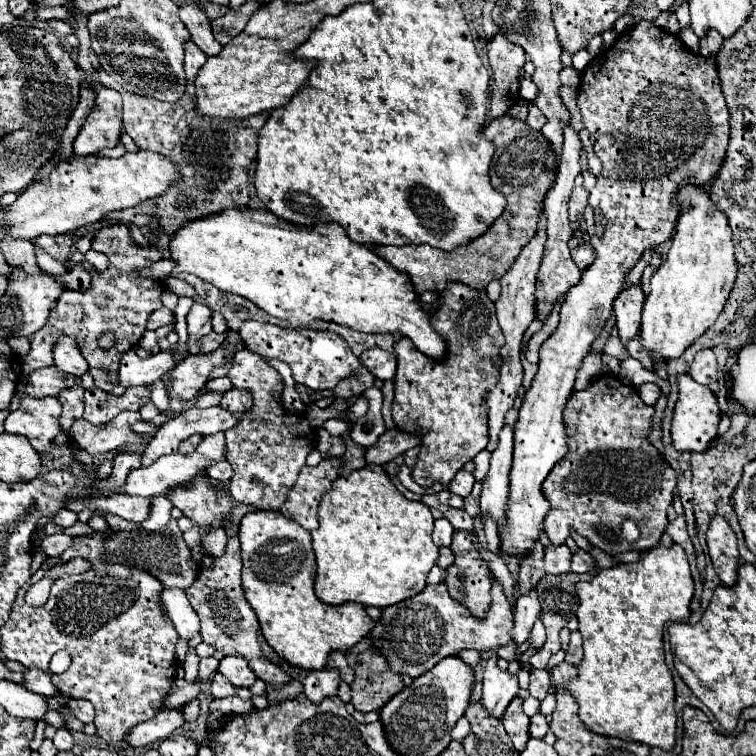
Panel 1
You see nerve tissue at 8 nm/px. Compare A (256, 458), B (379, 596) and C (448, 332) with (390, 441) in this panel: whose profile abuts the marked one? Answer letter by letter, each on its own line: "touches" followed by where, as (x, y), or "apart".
A: apart
B: touches (376, 464)
C: touches (411, 433)

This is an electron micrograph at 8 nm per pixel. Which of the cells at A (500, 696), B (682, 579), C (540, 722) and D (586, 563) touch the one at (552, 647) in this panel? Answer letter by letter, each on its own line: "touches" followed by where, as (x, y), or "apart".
A: apart
B: touches (577, 594)
C: apart
D: touches (580, 573)

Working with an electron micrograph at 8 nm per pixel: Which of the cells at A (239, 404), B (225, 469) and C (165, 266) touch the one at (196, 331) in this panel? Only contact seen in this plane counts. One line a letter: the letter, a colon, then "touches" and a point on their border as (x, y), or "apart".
A: apart
B: apart
C: apart

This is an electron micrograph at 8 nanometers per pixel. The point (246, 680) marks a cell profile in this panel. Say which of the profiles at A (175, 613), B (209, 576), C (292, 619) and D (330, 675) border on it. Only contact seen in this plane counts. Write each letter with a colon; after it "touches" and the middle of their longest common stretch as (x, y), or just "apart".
A: apart
B: touches (245, 661)
C: apart
D: apart

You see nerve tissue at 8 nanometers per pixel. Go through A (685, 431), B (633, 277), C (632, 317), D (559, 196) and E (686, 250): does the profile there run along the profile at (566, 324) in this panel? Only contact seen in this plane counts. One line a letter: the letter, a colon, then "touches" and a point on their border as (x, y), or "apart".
A: apart
B: touches (633, 265)
C: touches (613, 302)
D: touches (575, 284)
E: touches (679, 204)

